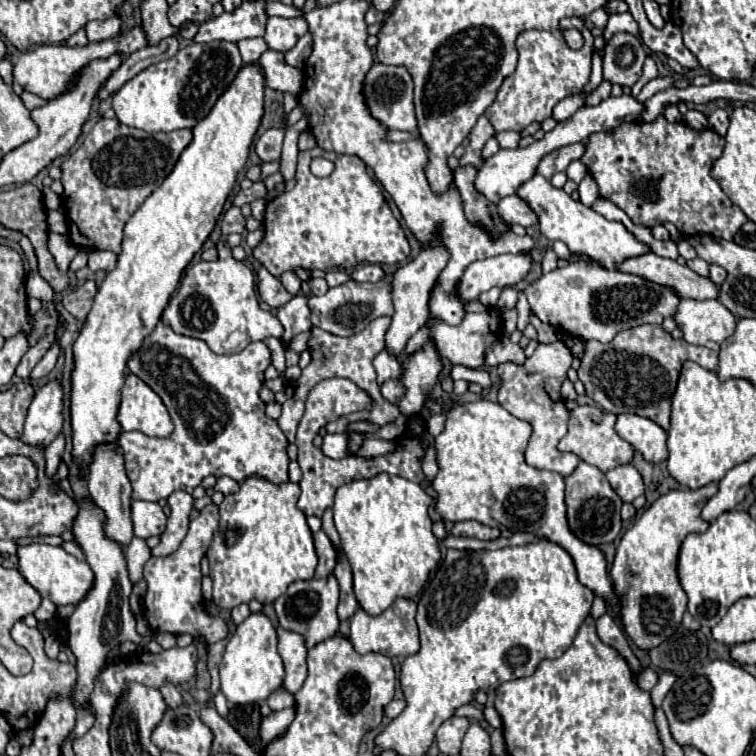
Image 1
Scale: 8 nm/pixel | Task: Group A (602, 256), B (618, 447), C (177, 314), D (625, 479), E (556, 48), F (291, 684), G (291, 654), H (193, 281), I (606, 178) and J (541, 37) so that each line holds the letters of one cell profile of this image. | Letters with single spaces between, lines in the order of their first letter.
A
B
C H
D
E J
F G
I

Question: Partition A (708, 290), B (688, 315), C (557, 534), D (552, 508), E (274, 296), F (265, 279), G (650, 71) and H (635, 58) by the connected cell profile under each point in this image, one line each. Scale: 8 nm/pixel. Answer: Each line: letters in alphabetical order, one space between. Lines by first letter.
A
B
C D
E F
G
H

